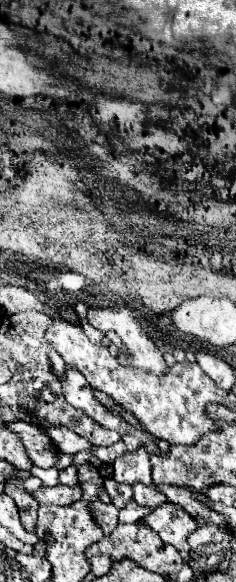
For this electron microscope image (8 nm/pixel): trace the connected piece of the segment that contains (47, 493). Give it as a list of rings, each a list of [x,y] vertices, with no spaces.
[[[58,484],[54,488],[40,488],[40,490],[34,492],[34,496],[36,496],[36,500],[40,504],[70,506],[76,500],[80,500],[82,492],[80,492],[80,486],[64,486],[64,484]]]

